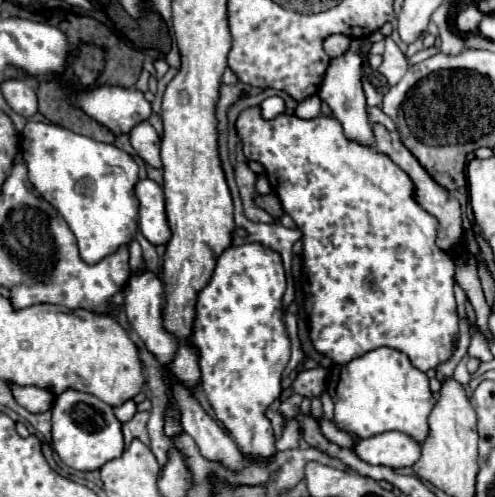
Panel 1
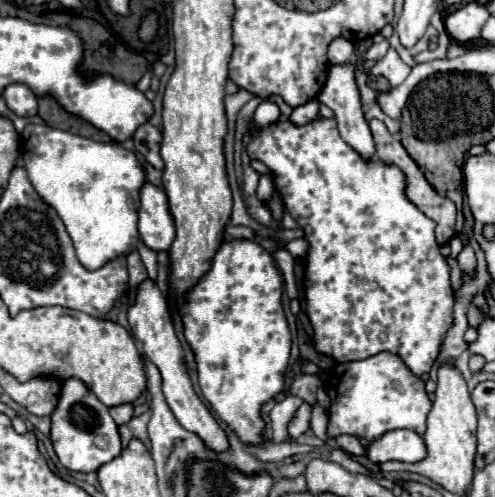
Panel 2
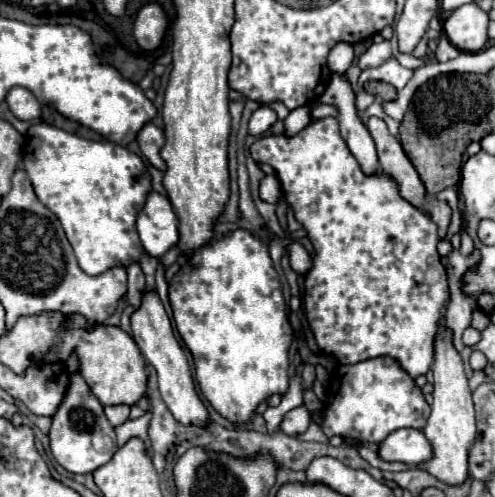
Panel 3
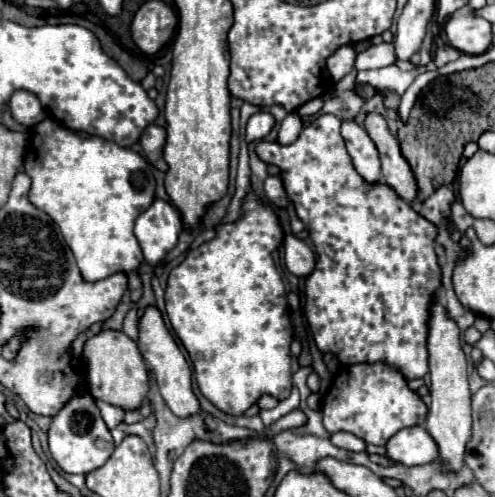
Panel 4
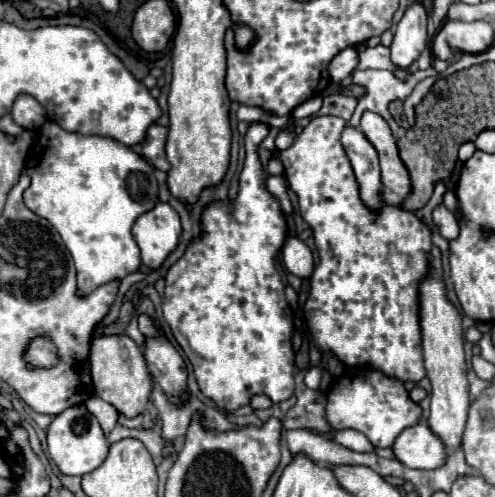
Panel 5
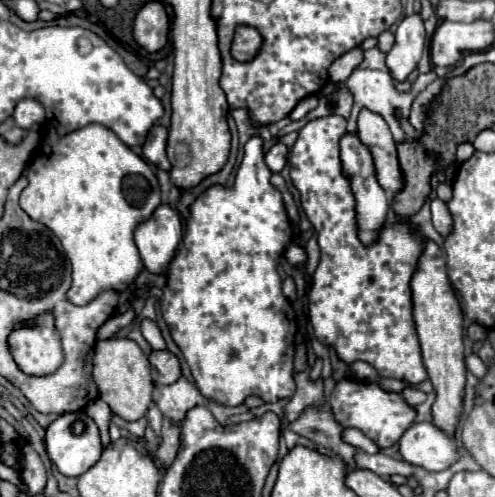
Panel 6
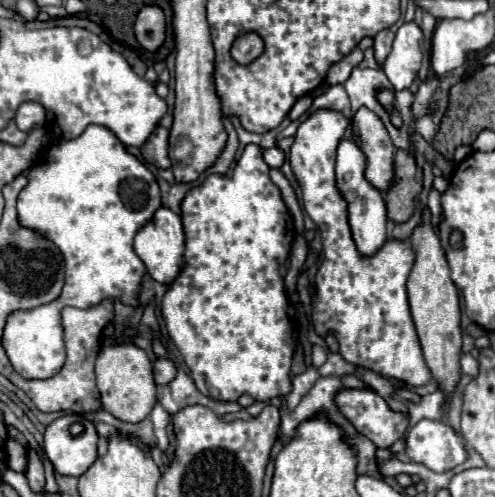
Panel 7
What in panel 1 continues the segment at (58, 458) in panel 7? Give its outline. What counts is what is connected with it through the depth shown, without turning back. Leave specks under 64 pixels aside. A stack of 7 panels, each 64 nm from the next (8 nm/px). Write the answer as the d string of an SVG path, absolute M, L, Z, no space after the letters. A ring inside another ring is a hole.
M70 388L56 398L52 408L52 446L66 466L82 472L98 470L102 464L118 458L124 452L120 426L122 424L116 420L112 406L104 404L92 394Z

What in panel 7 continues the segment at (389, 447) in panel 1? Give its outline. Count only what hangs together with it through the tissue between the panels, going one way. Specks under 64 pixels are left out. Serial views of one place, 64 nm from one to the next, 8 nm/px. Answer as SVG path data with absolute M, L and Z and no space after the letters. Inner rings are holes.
M420 420L406 436L406 454L434 472L448 472L468 458L462 434L444 420Z

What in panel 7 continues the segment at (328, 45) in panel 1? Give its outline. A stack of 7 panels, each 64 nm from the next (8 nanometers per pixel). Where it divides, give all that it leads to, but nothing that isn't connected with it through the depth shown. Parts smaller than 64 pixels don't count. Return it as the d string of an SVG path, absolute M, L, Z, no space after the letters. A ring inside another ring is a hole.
M354 48L348 56L344 56L338 64L334 64L334 66L328 70L326 82L328 82L330 86L334 86L334 84L344 84L344 80L348 80L352 68L358 66L360 60L362 60L362 50L360 50L360 48Z

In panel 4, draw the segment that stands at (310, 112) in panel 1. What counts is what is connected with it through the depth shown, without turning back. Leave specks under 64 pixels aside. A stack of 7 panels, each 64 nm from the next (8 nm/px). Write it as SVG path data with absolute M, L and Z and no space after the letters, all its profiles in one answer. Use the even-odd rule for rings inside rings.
M290 112L286 116L286 120L280 124L280 132L278 132L278 144L292 144L298 134L302 130L302 120L296 112Z

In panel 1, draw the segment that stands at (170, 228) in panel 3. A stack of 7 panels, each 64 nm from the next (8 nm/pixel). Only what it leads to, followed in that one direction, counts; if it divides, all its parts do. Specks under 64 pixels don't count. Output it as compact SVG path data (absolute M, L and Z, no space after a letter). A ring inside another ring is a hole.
M146 178L136 184L136 196L140 202L140 232L154 246L166 244L172 232L164 210L162 188L154 180Z

